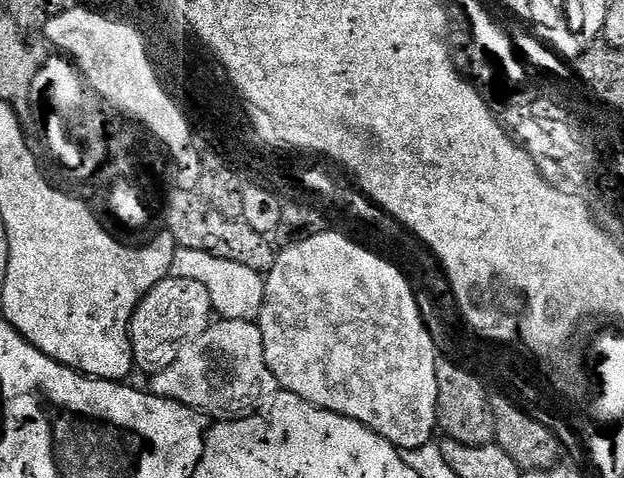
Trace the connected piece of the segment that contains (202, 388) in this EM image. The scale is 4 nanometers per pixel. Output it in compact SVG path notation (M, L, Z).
M217 319L208 325L194 346L185 348L178 354L178 358L174 358L174 362L170 362L170 366L166 366L166 370L155 373L151 380L152 395L184 404L188 408L196 409L197 412L205 414L213 412L216 418L243 418L255 413L263 409L278 391L274 374L266 362L262 330L259 323L250 320Z

